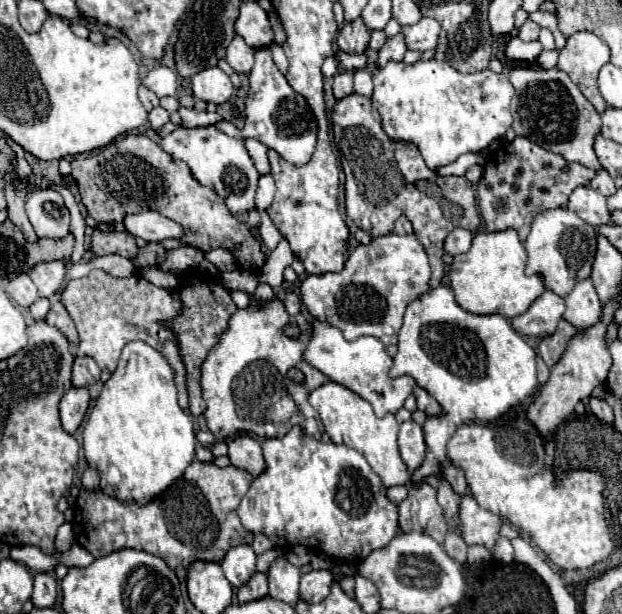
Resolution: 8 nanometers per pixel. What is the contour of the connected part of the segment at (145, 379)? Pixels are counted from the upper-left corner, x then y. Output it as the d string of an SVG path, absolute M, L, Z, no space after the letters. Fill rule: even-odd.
M130 341L120 355L116 371L104 383L100 397L88 417L84 427L84 455L90 465L94 465L100 473L100 489L118 501L136 501L148 503L156 495L160 495L166 487L170 487L184 469L194 461L194 425L190 415L182 411L178 405L178 389L174 385L174 369L166 357L146 345L144 341Z

